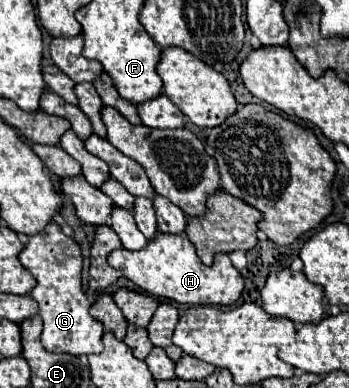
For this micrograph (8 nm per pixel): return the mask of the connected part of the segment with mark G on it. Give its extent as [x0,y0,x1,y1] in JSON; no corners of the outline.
[19,222,103,356]

